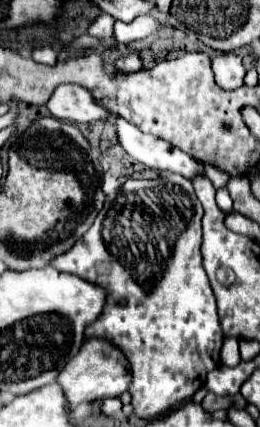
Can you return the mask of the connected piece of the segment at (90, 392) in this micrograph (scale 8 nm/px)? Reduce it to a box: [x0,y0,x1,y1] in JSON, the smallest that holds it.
[57,338,131,408]

